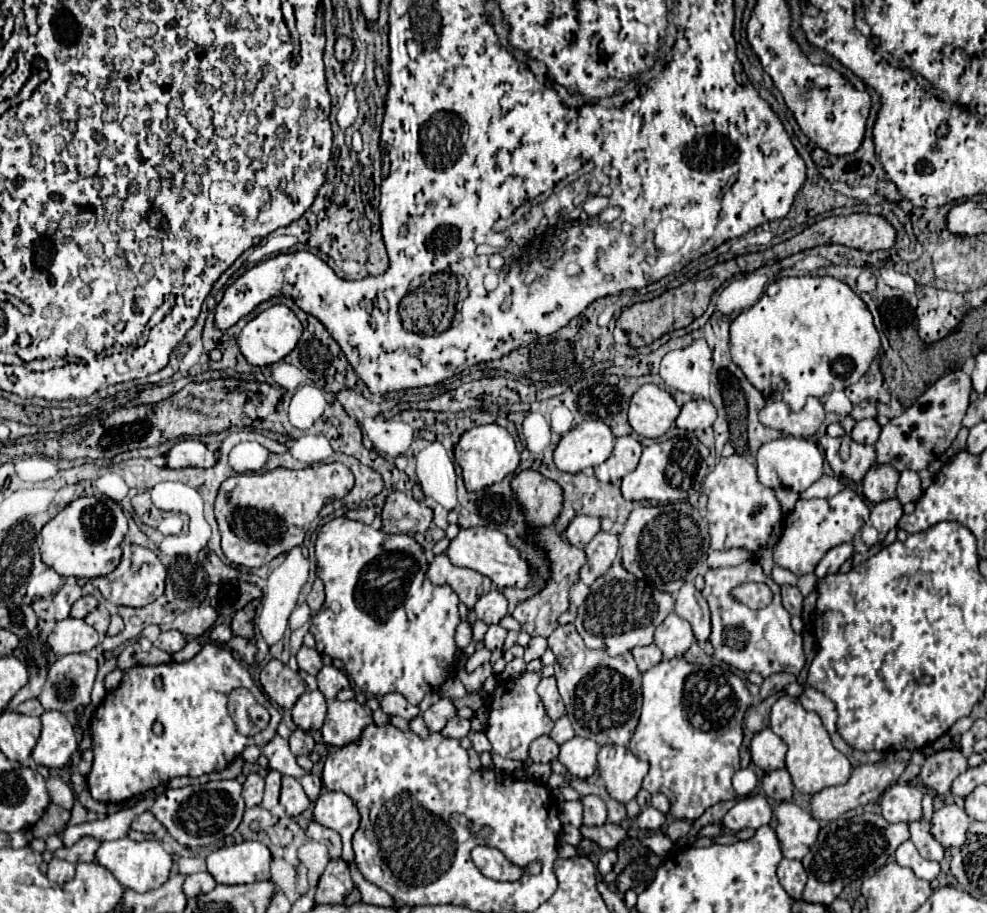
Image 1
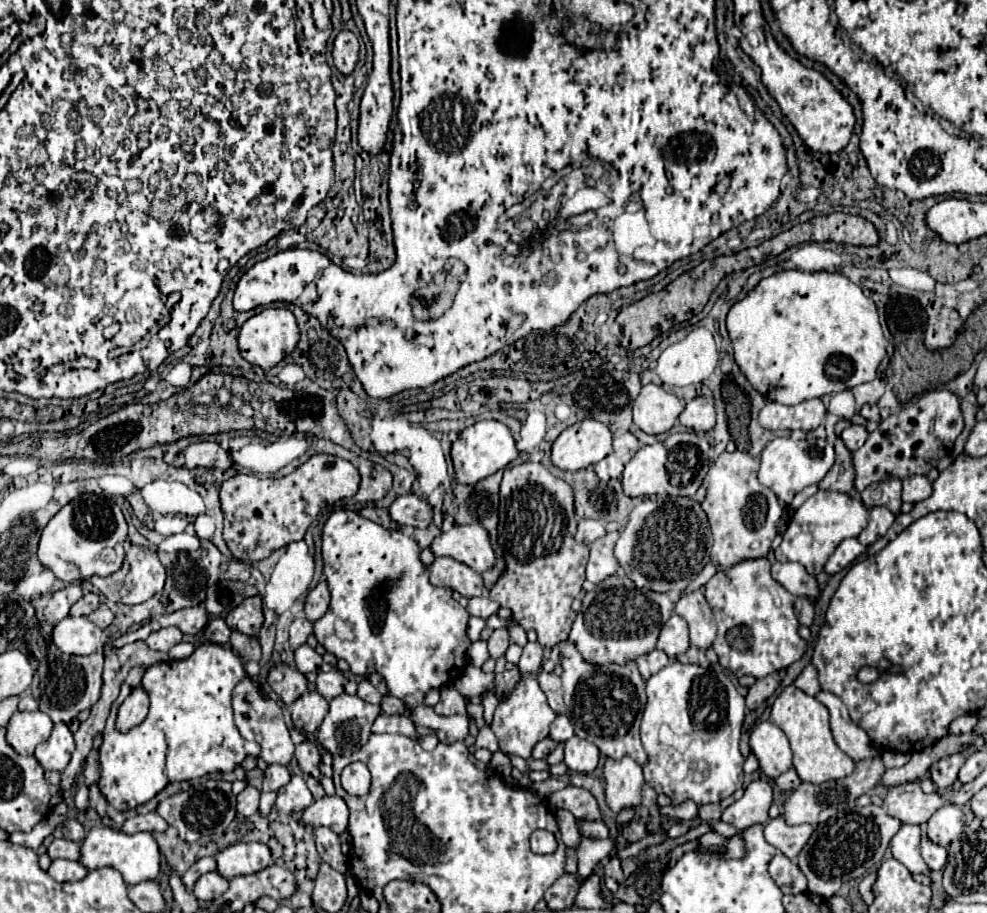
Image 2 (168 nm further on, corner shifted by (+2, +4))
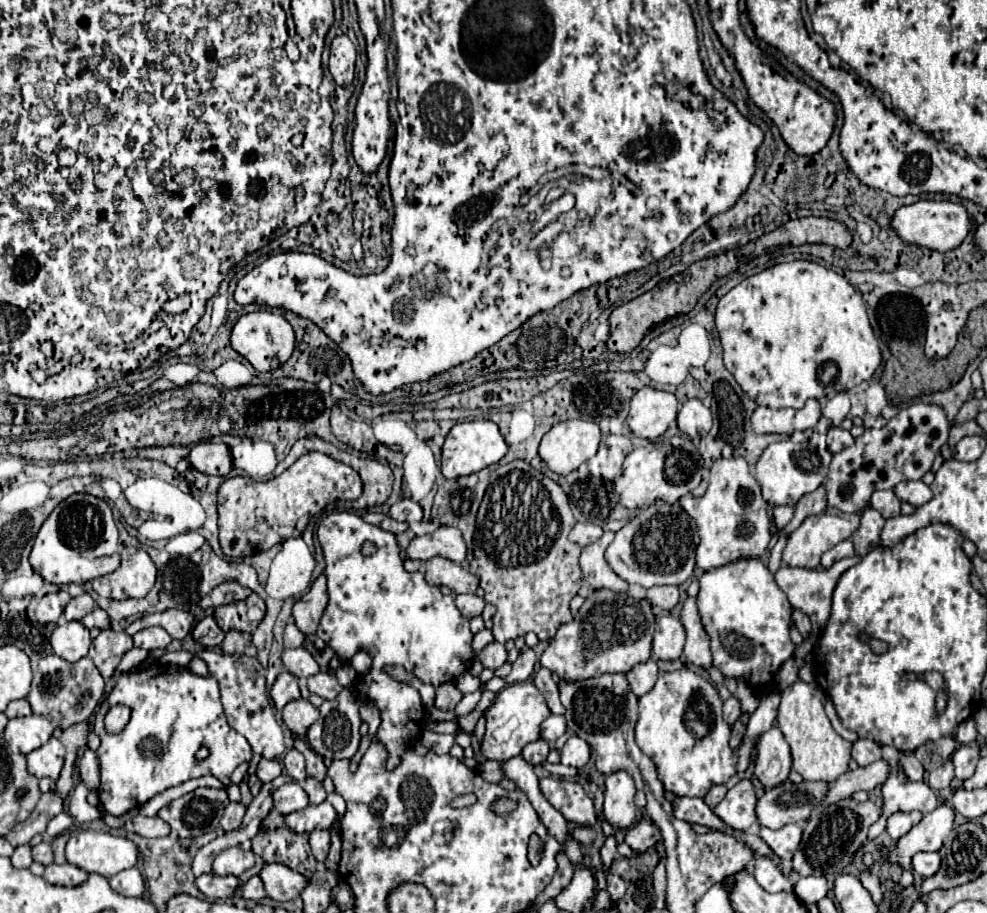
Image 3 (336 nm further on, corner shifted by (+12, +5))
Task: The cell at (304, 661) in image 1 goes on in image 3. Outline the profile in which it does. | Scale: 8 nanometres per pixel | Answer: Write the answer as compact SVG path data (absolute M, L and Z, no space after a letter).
M304 647L286 649L282 653L282 661L284 661L284 667L296 677L310 677L310 675L316 675L320 671L318 663Z

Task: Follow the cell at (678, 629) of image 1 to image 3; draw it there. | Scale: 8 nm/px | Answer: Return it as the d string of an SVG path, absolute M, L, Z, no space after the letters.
M662 615L656 625L654 641L652 641L652 655L656 659L678 659L684 649L684 627L678 617Z

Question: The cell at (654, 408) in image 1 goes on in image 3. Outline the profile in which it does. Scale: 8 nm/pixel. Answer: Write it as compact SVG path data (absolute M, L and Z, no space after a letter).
M642 387L630 401L628 425L634 435L642 439L658 439L676 419L676 397L666 391Z

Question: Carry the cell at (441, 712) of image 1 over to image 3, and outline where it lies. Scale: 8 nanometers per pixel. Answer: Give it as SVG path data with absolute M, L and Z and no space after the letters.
M444 683L436 687L436 707L442 711L454 709L456 703L462 699L462 693L454 687L454 683Z

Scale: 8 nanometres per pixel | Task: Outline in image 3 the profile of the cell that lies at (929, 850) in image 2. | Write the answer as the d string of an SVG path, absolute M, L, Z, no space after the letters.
M920 851L912 857L912 869L922 877L932 877L940 867L940 855L938 853L926 853Z

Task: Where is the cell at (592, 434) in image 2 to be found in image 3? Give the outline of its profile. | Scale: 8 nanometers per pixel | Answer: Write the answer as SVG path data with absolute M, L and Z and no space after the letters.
M562 421L542 437L540 457L554 473L568 475L596 455L600 437L600 427L592 421Z

